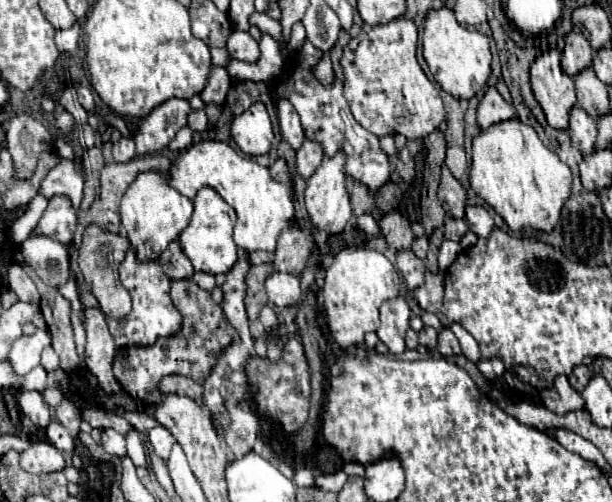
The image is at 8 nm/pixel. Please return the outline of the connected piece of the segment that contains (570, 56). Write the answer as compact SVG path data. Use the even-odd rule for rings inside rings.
M571 31L565 35L561 67L567 75L573 77L577 71L581 71L581 67L591 67L591 57L593 57L593 51L581 33Z

